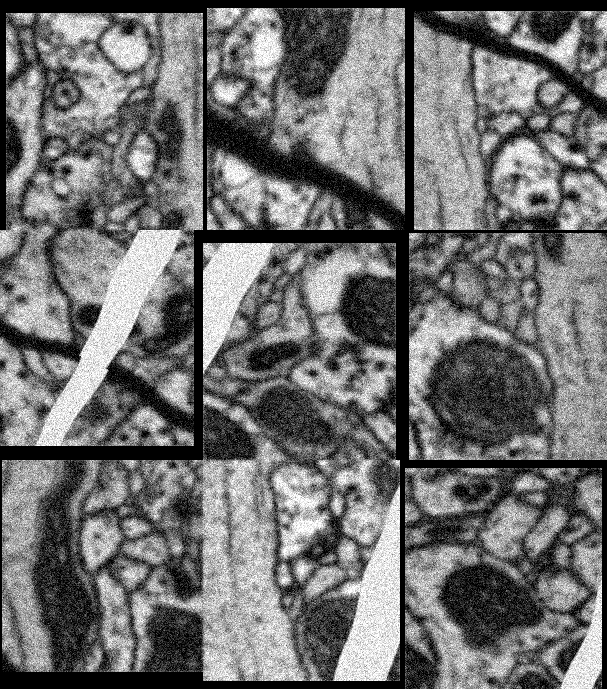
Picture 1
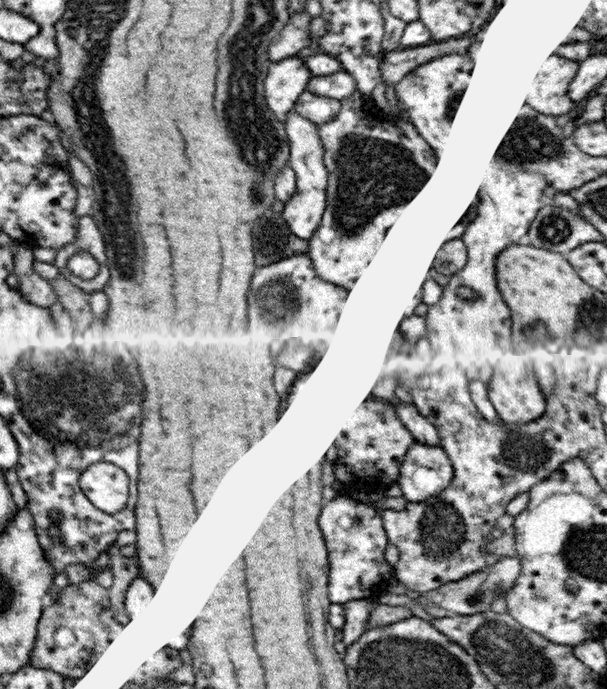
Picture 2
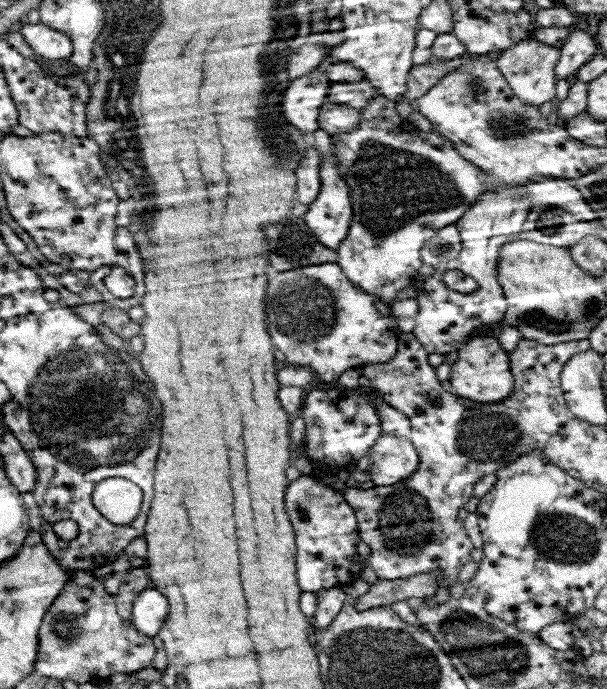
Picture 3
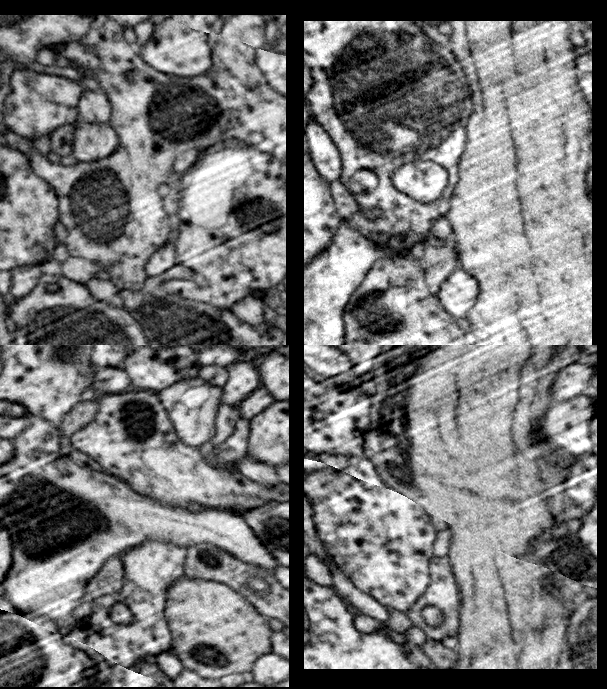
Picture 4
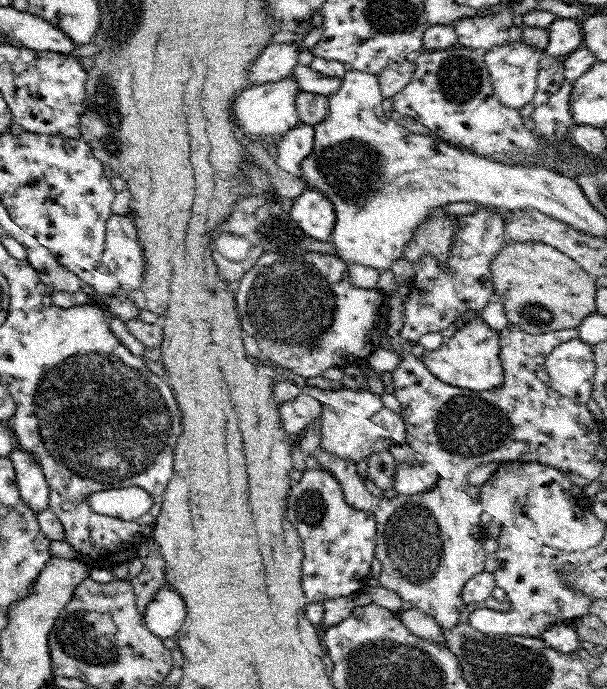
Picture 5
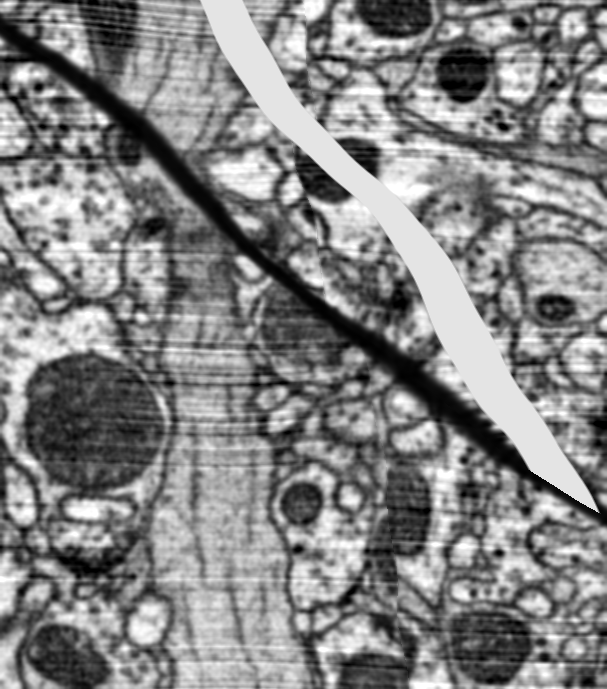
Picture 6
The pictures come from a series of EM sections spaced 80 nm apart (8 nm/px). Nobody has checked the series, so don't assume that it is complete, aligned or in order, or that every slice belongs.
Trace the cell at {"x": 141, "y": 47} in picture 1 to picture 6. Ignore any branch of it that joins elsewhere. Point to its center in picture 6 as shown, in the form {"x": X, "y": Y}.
{"x": 81, "y": 509}

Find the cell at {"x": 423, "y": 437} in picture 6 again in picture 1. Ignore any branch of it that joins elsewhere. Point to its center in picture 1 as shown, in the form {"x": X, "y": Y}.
{"x": 585, "y": 203}

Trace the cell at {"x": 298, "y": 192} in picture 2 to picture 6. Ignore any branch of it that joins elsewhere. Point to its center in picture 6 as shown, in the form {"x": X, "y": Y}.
{"x": 307, "y": 261}

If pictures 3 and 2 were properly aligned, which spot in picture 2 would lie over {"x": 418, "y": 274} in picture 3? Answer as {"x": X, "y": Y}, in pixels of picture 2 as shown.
{"x": 428, "y": 288}

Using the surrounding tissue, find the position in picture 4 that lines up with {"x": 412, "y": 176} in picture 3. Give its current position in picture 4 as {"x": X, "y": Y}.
{"x": 75, "y": 510}

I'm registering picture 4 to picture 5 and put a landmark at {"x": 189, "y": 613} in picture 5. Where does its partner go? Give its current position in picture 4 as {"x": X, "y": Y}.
{"x": 482, "y": 289}

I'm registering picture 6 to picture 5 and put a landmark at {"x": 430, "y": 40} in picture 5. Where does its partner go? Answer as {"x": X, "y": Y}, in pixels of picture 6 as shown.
{"x": 436, "y": 36}

